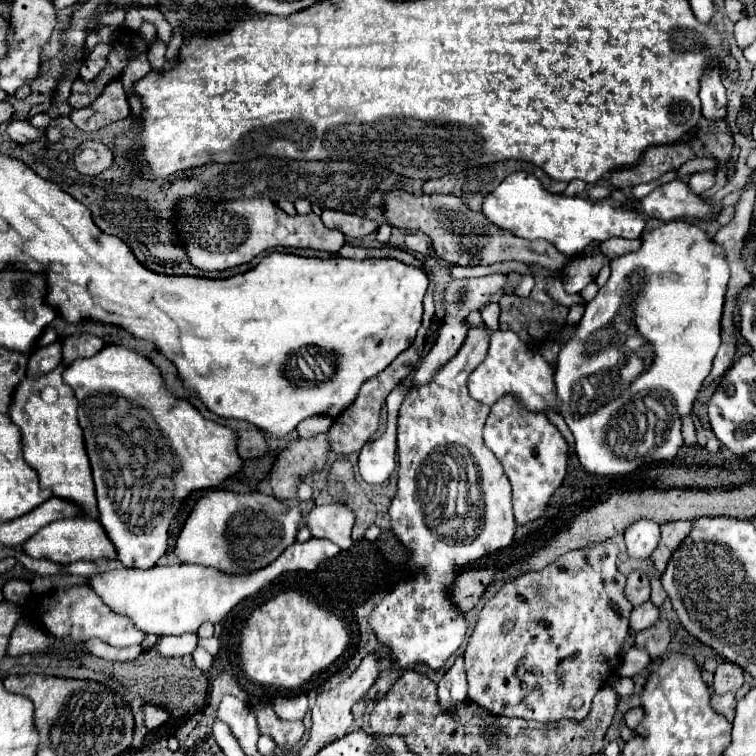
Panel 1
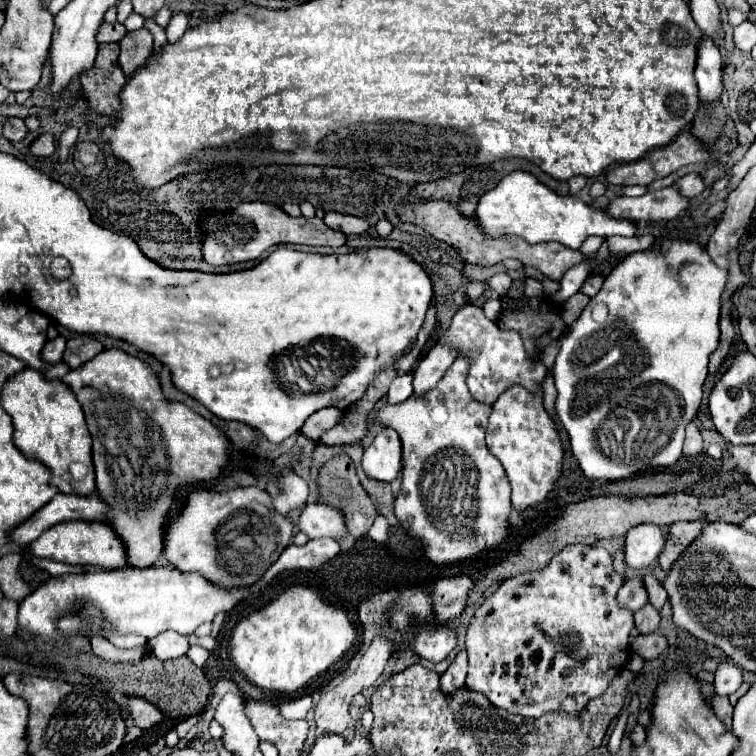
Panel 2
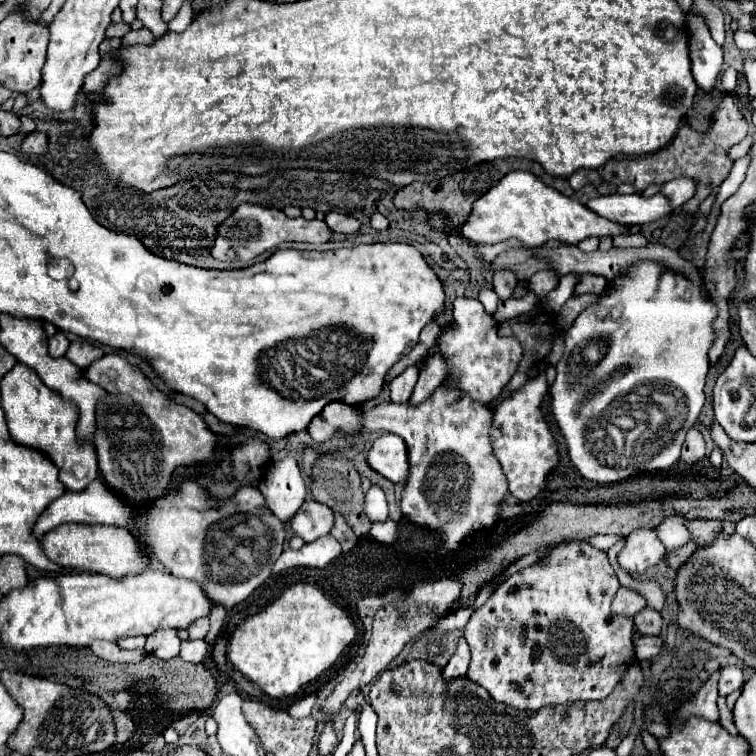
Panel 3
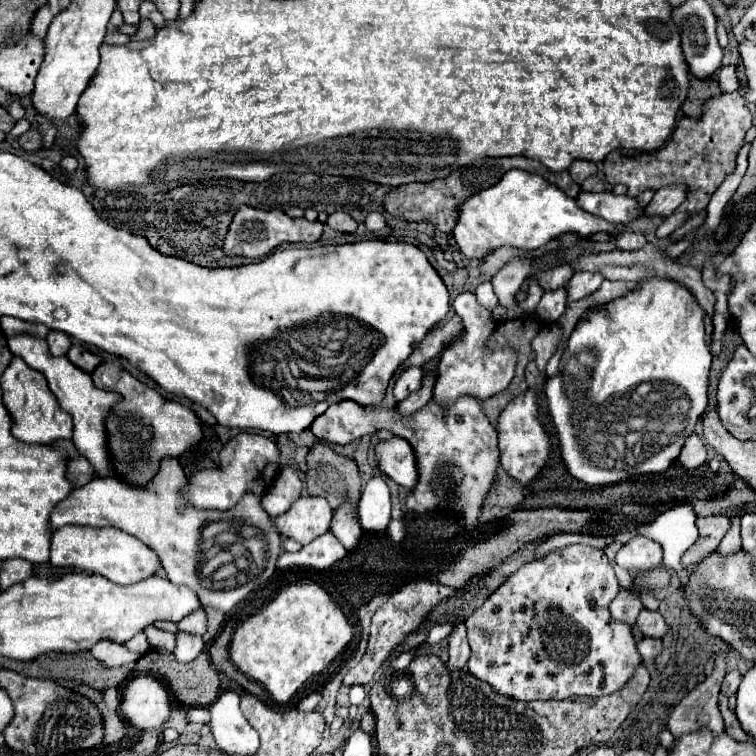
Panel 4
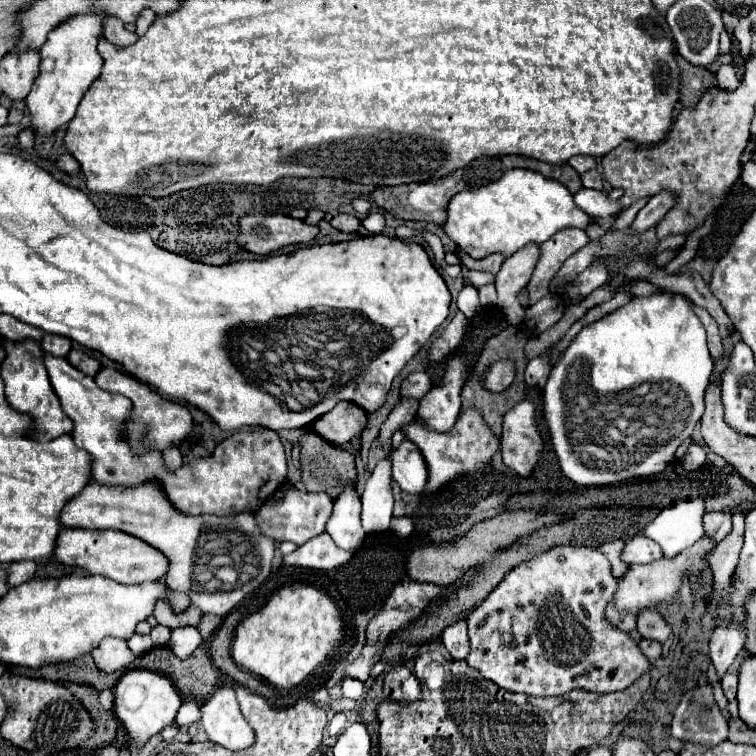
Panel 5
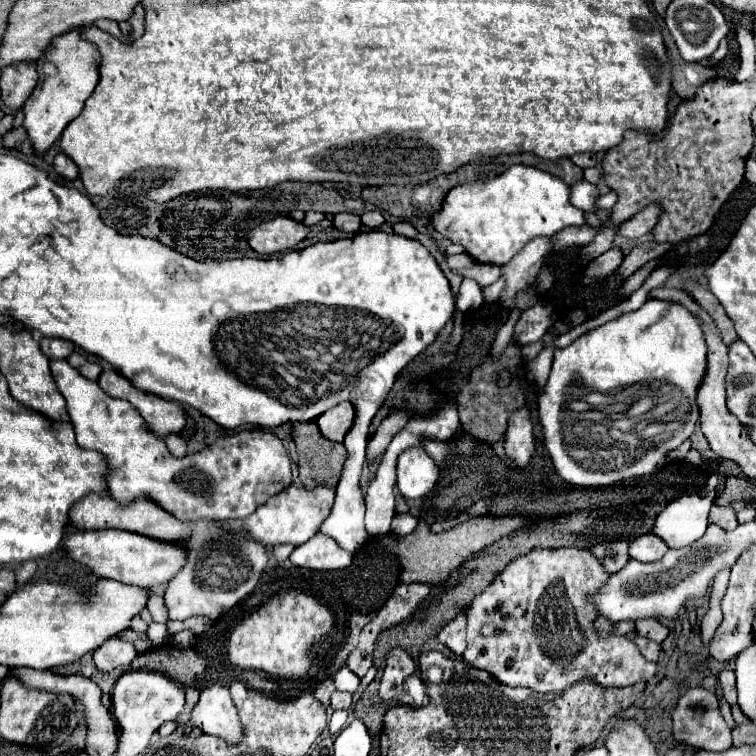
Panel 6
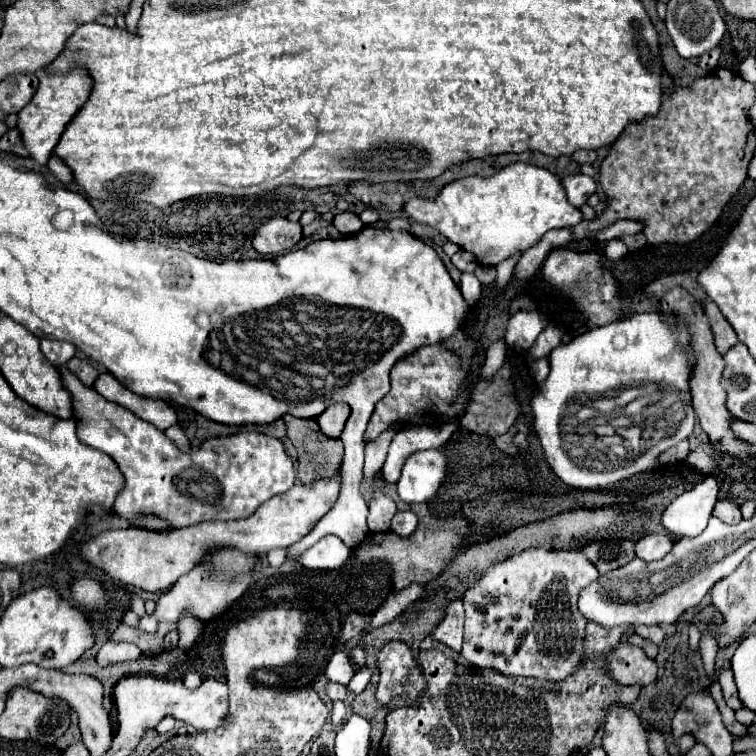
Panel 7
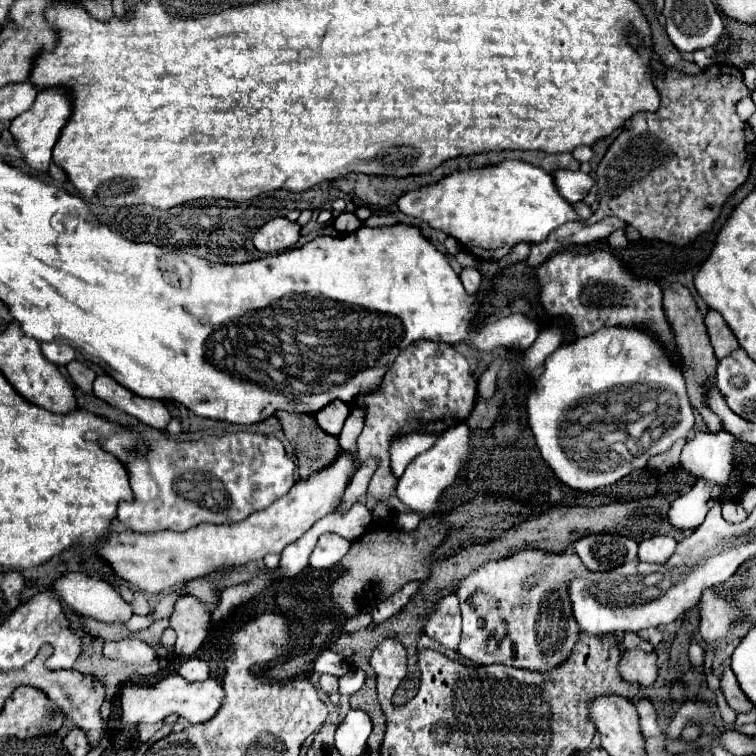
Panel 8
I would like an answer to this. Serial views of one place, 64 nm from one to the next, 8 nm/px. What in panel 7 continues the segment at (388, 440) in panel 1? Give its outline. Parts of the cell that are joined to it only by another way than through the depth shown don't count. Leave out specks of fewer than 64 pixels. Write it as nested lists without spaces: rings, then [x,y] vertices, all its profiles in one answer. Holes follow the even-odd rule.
[[[446,446],[412,454],[398,480],[398,496],[406,504],[426,504],[444,484],[448,474]]]

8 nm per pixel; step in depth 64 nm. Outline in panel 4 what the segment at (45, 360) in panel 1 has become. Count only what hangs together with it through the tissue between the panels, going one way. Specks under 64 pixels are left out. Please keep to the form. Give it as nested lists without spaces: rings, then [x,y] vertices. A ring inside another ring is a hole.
[[[54,330],[48,332],[46,342],[48,342],[48,348],[50,348],[50,352],[52,352],[54,356],[66,356],[68,348],[72,346],[70,338],[68,338],[64,332],[54,332]]]

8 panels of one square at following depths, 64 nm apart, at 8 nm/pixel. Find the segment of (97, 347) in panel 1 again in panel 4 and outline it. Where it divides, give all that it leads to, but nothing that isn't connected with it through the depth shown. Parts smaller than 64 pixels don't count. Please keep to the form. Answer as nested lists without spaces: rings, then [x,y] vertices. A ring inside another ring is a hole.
[[[80,344],[72,346],[66,356],[68,356],[68,360],[70,360],[74,366],[82,368],[82,370],[88,372],[88,374],[92,374],[94,368],[100,364],[100,358],[98,358],[96,354],[92,354],[92,352],[88,352],[88,350],[86,350],[84,346],[80,346]]]

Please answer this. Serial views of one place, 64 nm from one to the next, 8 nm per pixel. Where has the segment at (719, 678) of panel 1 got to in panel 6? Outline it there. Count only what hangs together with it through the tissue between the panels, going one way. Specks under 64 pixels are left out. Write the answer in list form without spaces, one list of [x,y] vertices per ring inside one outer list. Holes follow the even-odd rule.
[[[722,670],[720,672],[720,686],[724,692],[724,698],[730,706],[736,704],[736,680],[734,680],[734,672],[732,670]]]

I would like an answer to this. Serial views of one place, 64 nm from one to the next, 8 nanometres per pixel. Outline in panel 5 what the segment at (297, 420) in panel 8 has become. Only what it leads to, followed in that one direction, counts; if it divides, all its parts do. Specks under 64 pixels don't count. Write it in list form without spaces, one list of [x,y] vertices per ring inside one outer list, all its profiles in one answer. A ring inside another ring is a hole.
[[[306,430],[300,438],[300,470],[308,492],[328,492],[332,498],[342,492],[342,484],[356,482],[354,456],[334,448],[314,430]]]

